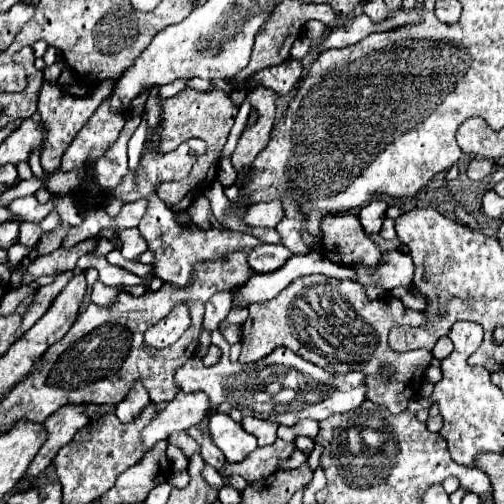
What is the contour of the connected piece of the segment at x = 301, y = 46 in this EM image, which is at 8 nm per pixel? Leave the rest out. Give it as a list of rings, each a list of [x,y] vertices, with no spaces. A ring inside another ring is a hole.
[[[308,38],[297,39],[290,51],[290,55],[293,59],[302,59],[311,48],[310,40]]]

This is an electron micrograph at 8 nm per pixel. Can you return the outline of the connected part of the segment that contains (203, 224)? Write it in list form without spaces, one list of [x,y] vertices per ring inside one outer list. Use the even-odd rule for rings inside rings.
[[[197,196],[187,210],[191,212],[189,214],[191,220],[195,224],[199,224],[199,228],[203,228],[203,230],[211,228],[211,224],[209,224],[209,200],[205,196]]]

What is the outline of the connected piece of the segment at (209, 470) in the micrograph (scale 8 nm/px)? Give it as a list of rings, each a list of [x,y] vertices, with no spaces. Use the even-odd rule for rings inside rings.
[[[206,464],[202,470],[202,475],[206,482],[213,488],[221,489],[227,486],[226,480],[212,466]]]

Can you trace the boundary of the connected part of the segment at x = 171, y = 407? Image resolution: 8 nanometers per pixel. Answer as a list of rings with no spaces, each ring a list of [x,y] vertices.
[[[177,392],[175,400],[161,406],[159,416],[141,432],[143,446],[151,450],[153,444],[157,444],[159,440],[167,440],[173,432],[181,432],[195,424],[201,424],[209,412],[211,404],[205,392]]]

